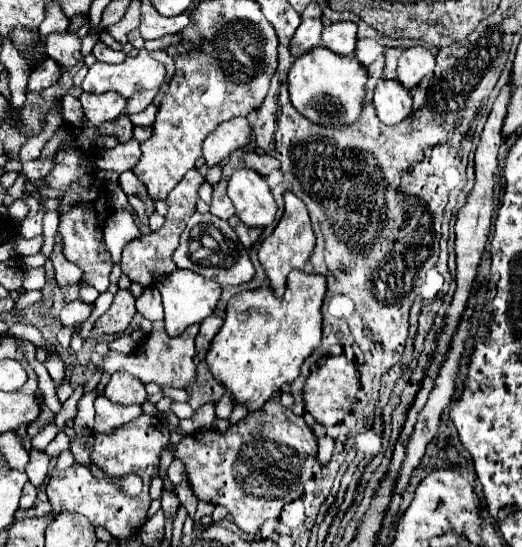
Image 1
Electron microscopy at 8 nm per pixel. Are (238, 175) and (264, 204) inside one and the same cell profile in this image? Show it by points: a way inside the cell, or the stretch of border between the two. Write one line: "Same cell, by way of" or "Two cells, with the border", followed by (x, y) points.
Same cell, by way of (264, 201)

